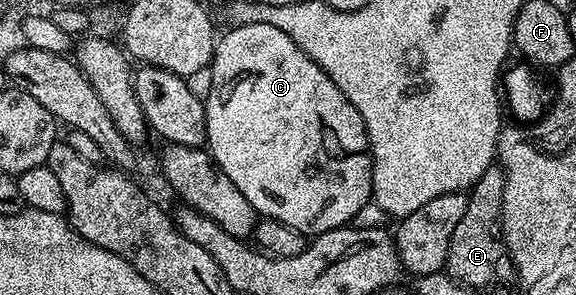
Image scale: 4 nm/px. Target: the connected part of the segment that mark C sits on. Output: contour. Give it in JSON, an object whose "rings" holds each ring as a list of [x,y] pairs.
{"rings":[[[245,24],[244,26],[232,25],[230,29],[231,31],[224,38],[222,35],[216,41],[215,57],[212,58],[210,64],[213,72],[213,88],[209,88],[209,96],[205,100],[207,108],[206,149],[218,166],[223,169],[225,176],[229,176],[229,180],[233,180],[237,188],[241,188],[241,196],[249,200],[256,215],[272,218],[281,224],[289,224],[289,228],[305,236],[340,230],[342,226],[351,223],[353,216],[357,215],[357,212],[367,202],[372,201],[371,145],[367,139],[367,129],[361,120],[361,112],[357,112],[357,108],[353,108],[353,104],[345,100],[341,88],[337,88],[337,84],[333,84],[333,80],[325,76],[322,68],[313,64],[313,60],[309,60],[309,56],[305,56],[305,52],[301,52],[301,48],[297,48],[297,44],[293,44],[293,40],[289,40],[289,36],[281,32],[281,28],[273,28],[273,24]]]}

